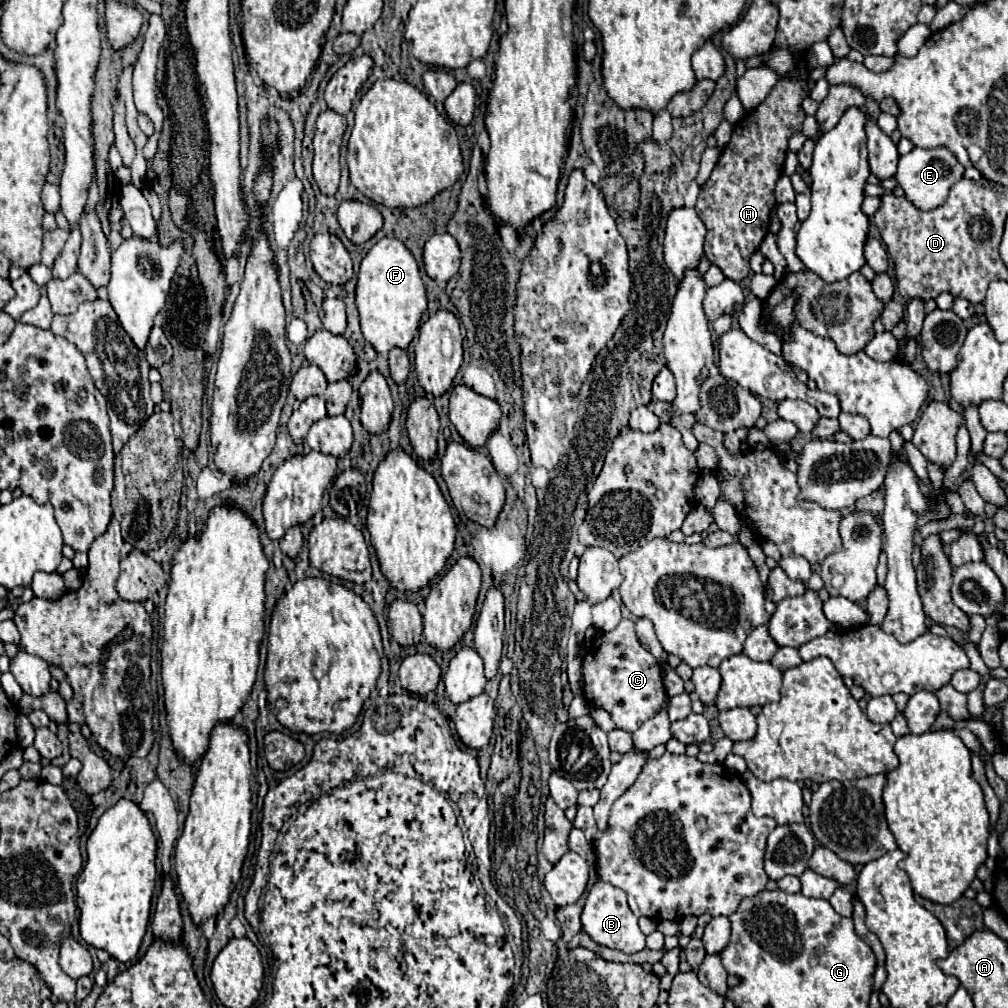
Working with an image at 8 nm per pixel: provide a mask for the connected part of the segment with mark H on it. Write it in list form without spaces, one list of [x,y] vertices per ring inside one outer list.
[[[780,79],[762,107],[746,113],[734,125],[730,143],[724,147],[710,179],[700,189],[696,213],[708,229],[704,253],[732,281],[742,281],[750,273],[750,255],[768,233],[770,213],[776,205],[774,187],[782,175],[788,139],[802,129],[802,121],[806,119],[800,105],[810,95],[810,89],[812,85],[804,81]]]

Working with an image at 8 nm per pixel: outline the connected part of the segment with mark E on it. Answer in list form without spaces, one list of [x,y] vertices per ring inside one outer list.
[[[936,147],[936,149],[912,149],[906,155],[900,155],[898,161],[898,171],[896,171],[896,181],[904,189],[906,199],[920,211],[930,211],[940,207],[946,197],[948,189],[960,181],[964,175],[964,167],[958,163],[958,159],[946,149],[946,147]]]

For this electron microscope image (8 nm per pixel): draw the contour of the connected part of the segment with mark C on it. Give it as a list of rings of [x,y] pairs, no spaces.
[[[622,619],[612,631],[594,637],[590,651],[582,661],[582,675],[582,695],[588,705],[608,711],[616,727],[628,733],[634,733],[644,721],[648,721],[648,717],[654,717],[666,695],[662,665],[640,645],[634,621],[630,619]]]

